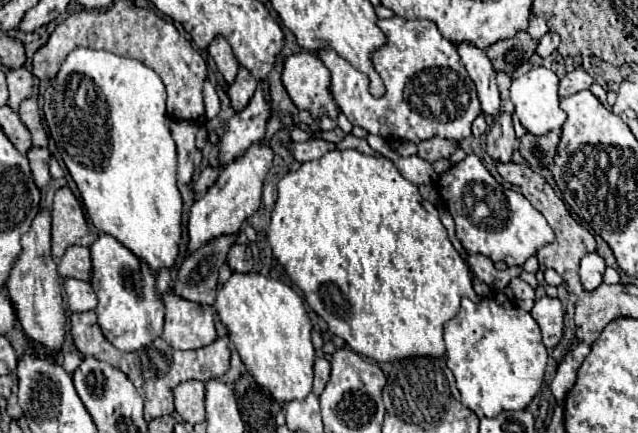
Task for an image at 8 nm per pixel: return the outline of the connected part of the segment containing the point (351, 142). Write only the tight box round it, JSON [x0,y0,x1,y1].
[336,135,378,155]

